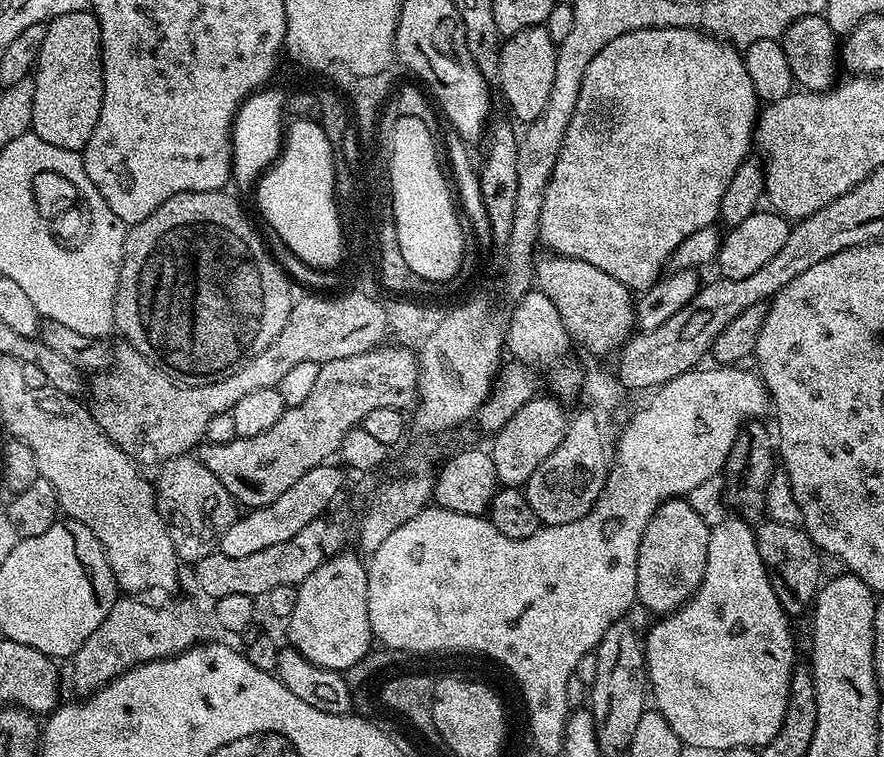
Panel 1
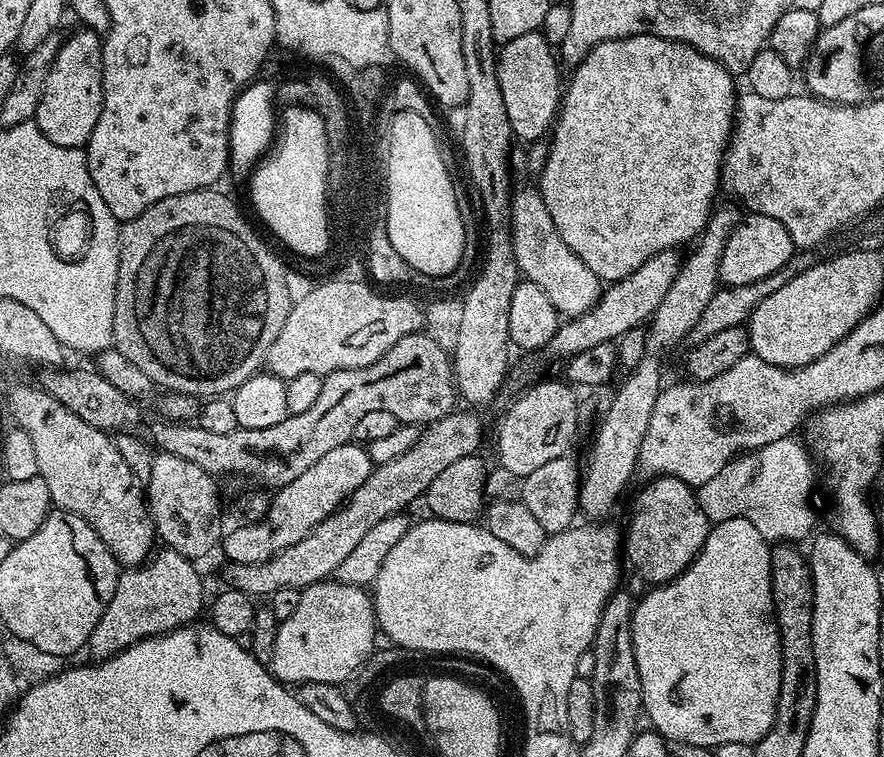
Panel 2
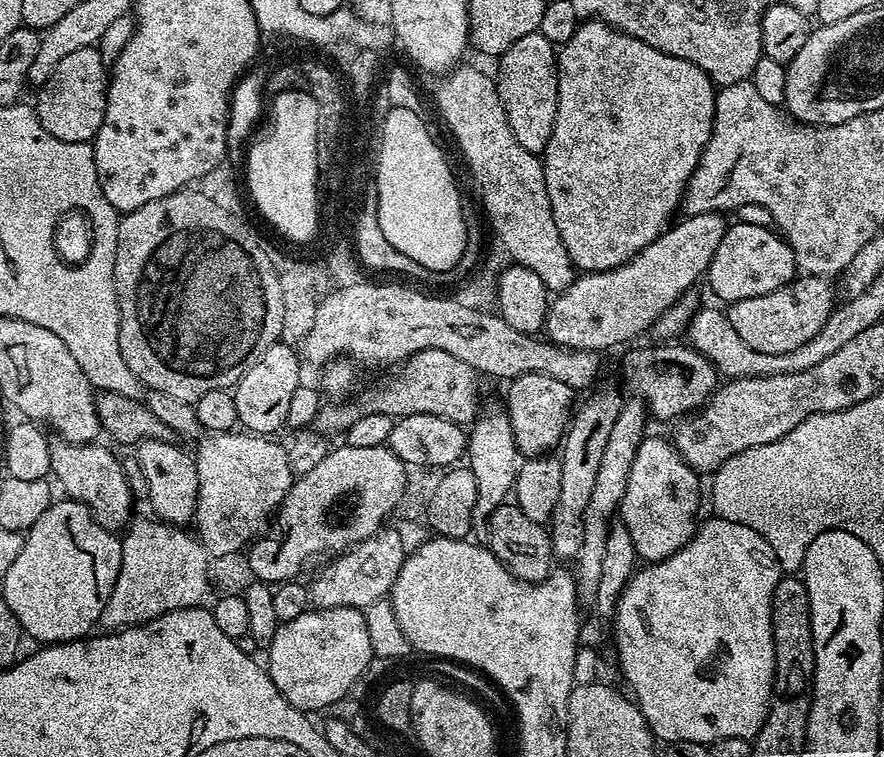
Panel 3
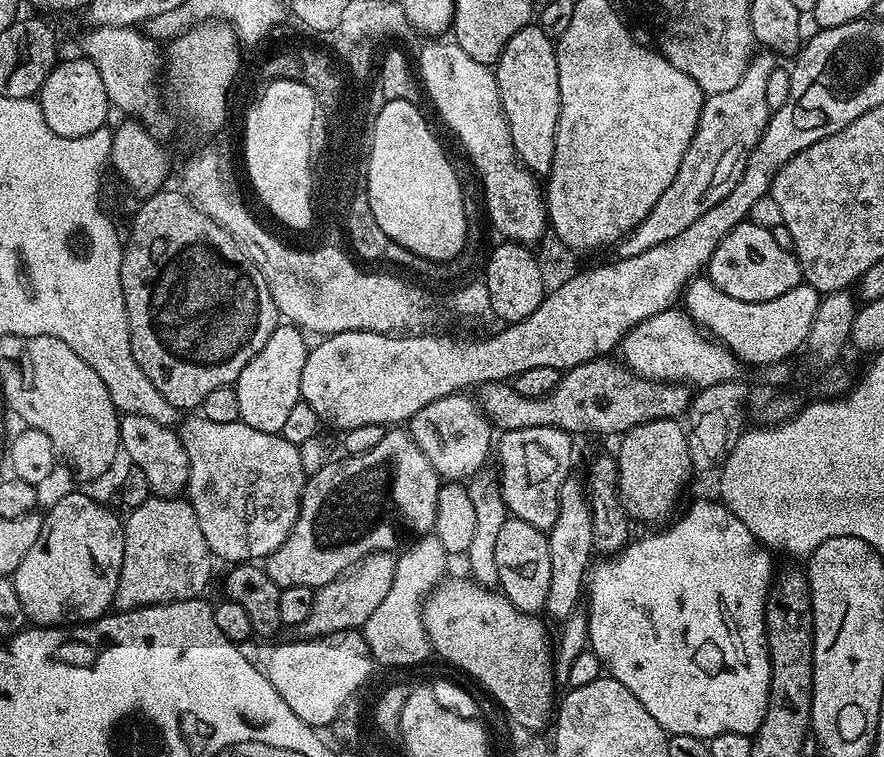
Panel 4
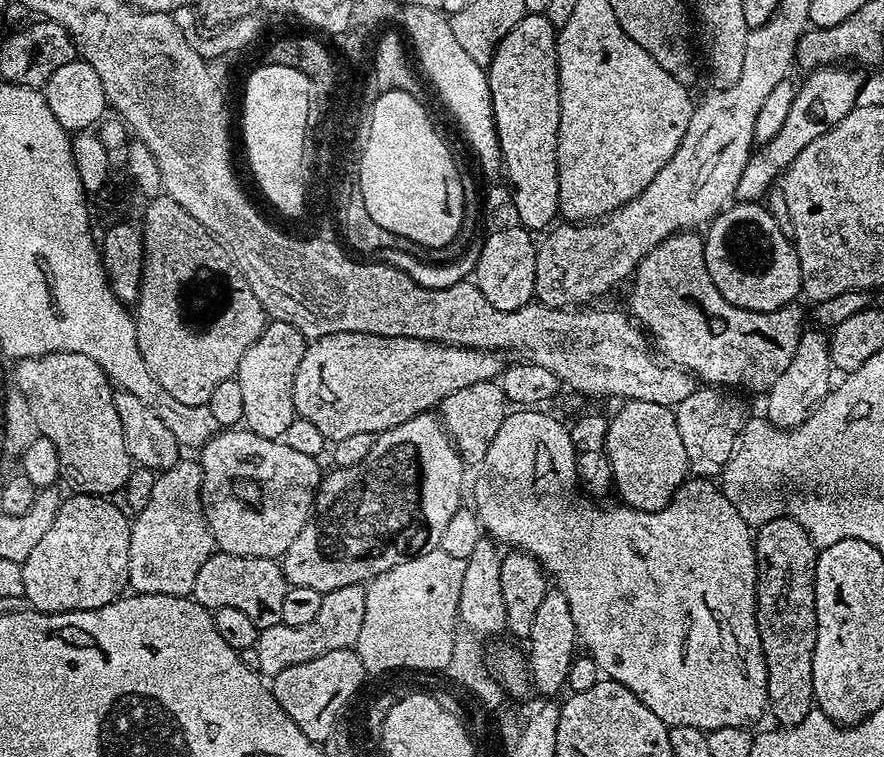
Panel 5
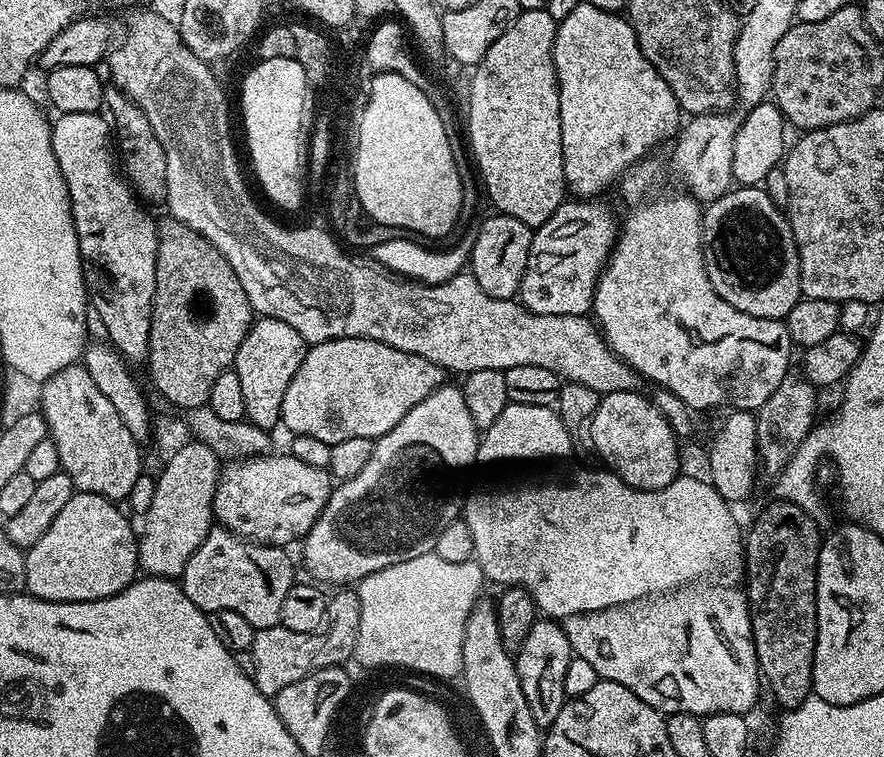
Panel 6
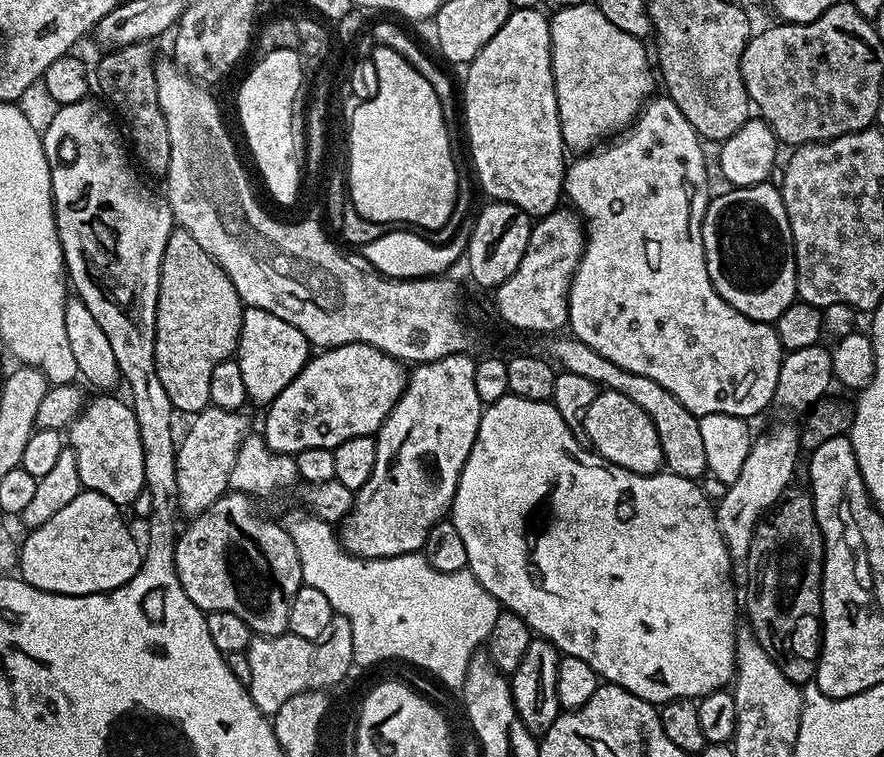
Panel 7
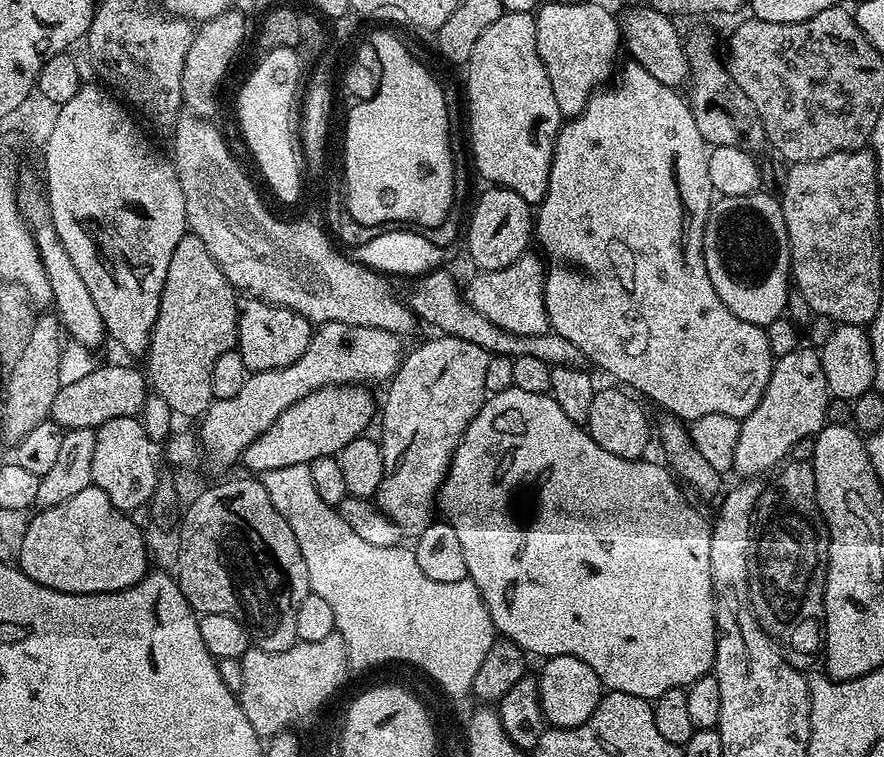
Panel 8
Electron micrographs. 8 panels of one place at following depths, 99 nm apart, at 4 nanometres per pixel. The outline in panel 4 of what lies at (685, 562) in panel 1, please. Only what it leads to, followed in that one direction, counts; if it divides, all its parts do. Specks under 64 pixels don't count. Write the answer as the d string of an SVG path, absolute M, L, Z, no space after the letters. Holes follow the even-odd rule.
M676 418L648 420L623 433L619 440L620 452L615 453L616 465L620 471L618 486L629 517L633 521L641 520L644 524L652 524L648 526L667 521L677 511L676 503L679 502L688 479L694 476L685 425Z

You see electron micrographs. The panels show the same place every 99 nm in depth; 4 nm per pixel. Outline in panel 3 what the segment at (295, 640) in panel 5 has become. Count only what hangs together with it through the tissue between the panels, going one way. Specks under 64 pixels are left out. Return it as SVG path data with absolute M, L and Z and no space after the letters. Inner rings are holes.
M385 526L375 532L370 538L358 542L353 548L339 553L329 559L328 564L313 580L310 580L310 600L316 608L358 608L367 610L371 604L379 604L391 593L398 570L404 565L406 549L402 546L402 538L395 527Z

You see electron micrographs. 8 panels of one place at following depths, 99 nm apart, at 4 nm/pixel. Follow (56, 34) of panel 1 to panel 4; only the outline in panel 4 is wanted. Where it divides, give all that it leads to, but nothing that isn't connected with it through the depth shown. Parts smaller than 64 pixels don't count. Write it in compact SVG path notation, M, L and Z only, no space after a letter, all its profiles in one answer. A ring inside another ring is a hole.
M87 58L79 59L61 59L50 70L38 93L38 103L46 126L50 126L54 134L62 134L62 138L82 138L109 123L110 105L106 86L102 86L102 78L98 75L98 66L94 66L94 62Z

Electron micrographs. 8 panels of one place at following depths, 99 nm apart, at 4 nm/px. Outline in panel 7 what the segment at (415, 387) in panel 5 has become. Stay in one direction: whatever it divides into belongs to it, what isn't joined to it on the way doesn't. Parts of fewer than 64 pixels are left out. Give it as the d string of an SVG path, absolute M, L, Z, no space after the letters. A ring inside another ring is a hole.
M343 344L317 351L298 378L267 405L264 440L270 450L295 454L302 450L334 449L346 438L375 436L404 393L409 375L401 361L369 344Z

